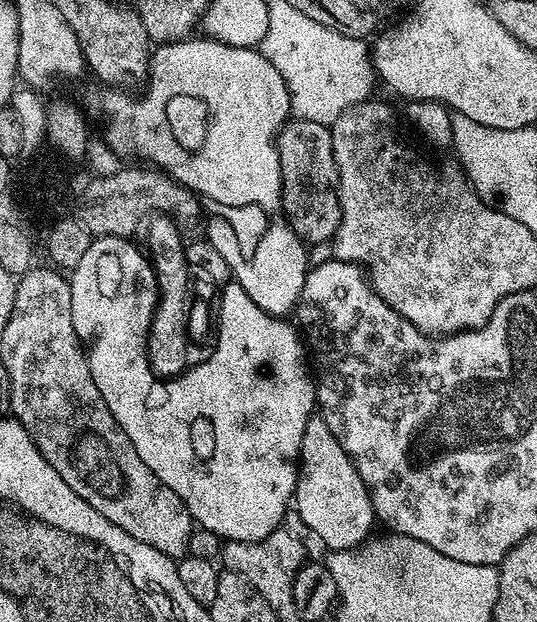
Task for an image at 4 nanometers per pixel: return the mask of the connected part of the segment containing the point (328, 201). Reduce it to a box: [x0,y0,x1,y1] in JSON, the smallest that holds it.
[277,118,341,245]

